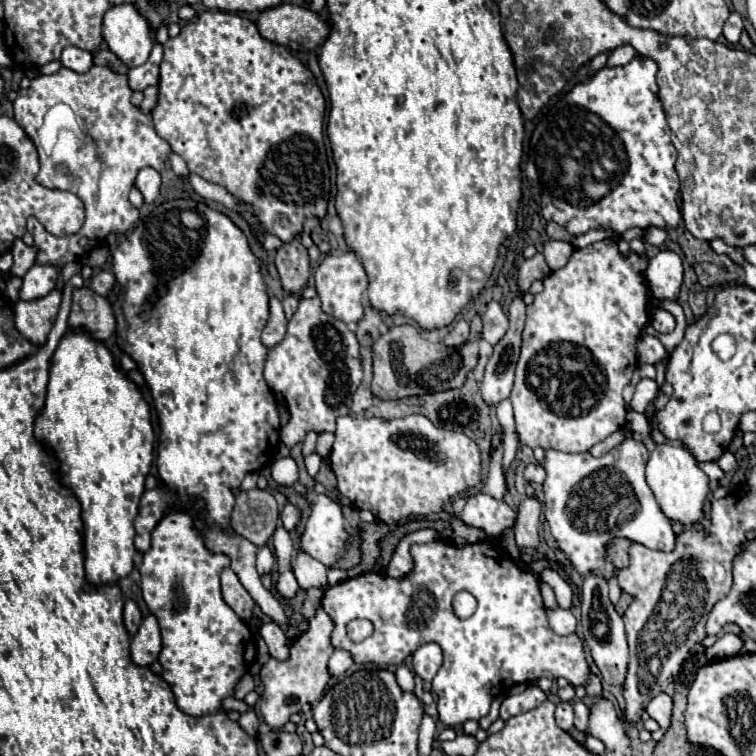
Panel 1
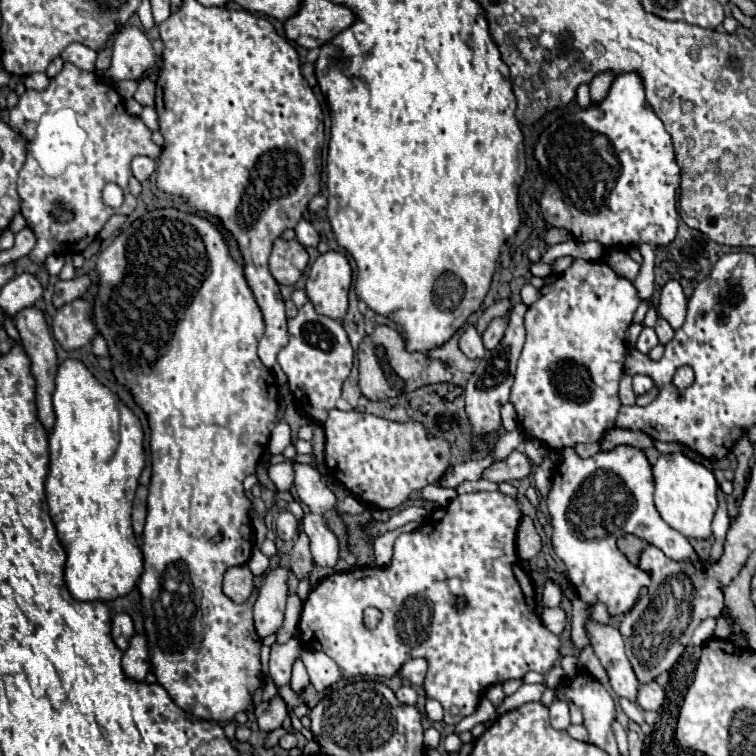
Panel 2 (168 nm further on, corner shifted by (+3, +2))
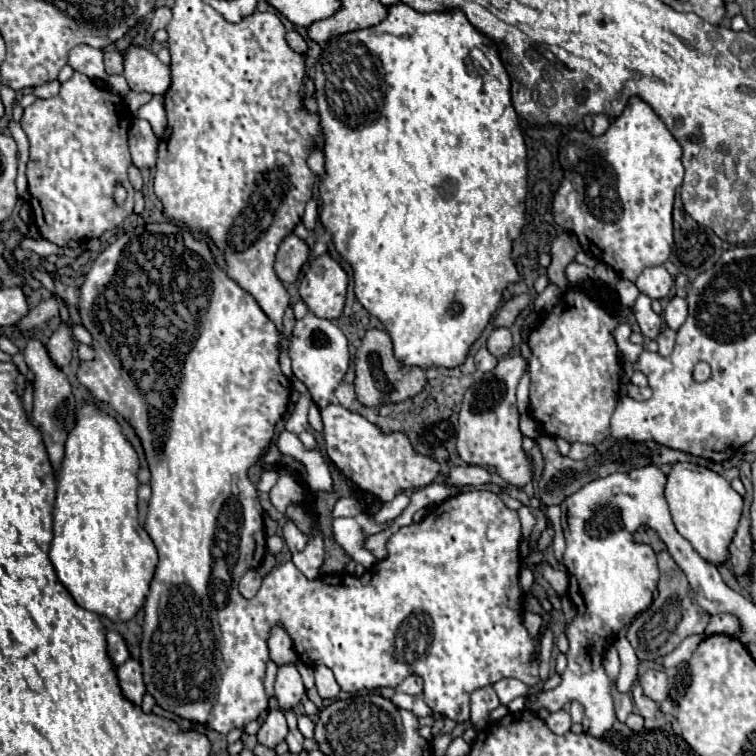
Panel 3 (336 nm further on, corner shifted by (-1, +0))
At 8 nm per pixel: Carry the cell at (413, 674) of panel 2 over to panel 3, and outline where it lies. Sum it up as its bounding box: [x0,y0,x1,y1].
[397,674,423,694]

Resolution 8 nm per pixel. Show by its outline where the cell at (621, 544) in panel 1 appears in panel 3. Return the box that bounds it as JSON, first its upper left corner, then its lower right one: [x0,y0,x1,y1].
[633,526,665,554]

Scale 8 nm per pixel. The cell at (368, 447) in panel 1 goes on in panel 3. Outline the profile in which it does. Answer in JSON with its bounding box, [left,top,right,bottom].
[321,404,441,502]

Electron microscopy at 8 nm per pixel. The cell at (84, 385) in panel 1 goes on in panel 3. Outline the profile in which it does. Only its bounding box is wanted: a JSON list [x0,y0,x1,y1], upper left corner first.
[49,402,157,622]

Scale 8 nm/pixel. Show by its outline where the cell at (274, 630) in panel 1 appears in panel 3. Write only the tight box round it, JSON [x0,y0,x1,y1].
[275,664,305,708]

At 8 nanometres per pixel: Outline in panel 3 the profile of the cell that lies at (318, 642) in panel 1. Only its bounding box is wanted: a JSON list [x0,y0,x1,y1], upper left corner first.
[257,710,287,748]

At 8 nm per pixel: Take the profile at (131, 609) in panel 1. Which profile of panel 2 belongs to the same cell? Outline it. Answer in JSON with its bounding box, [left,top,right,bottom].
[111,614,133,650]

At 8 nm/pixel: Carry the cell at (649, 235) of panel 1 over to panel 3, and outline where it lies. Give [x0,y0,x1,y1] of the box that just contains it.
[633,294,661,340]

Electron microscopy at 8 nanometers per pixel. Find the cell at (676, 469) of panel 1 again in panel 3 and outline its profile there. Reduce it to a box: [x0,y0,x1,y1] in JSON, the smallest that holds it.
[665,462,743,564]

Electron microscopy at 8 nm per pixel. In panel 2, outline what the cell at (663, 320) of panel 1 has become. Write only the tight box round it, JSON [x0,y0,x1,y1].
[655,316,673,344]

